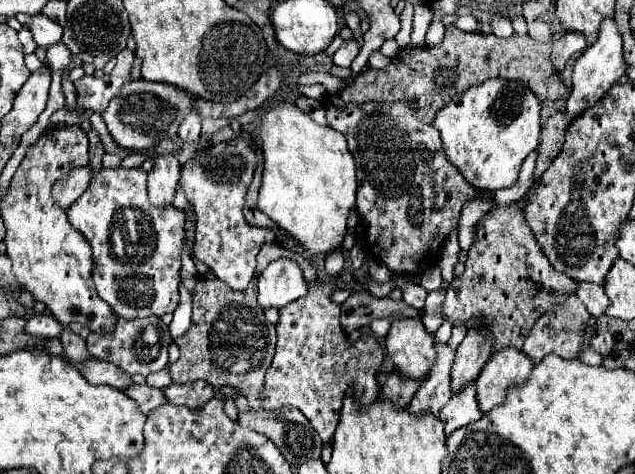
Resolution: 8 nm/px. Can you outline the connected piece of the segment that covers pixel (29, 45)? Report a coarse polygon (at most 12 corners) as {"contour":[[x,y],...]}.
{"contour":[[26,28],[18,32],[24,54],[36,50],[36,42]]}

